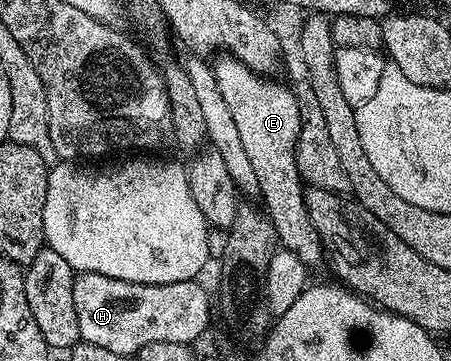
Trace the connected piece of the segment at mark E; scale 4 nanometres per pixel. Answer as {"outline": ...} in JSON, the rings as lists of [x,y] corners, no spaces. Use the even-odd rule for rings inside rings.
{"outline":[[[229,56],[215,57],[212,69],[220,96],[224,96],[248,160],[256,171],[261,205],[276,228],[279,243],[295,253],[308,268],[314,268],[321,258],[323,261],[324,251],[320,236],[308,216],[304,183],[298,175],[294,145],[298,143],[302,121],[293,89],[274,82],[278,80],[273,77],[257,74],[240,60]]]}

